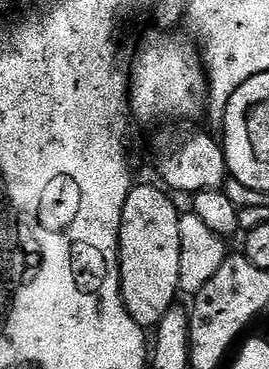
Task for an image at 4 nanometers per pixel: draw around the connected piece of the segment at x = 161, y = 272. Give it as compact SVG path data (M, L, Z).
M135 183L131 187L128 198L124 202L118 231L118 265L122 301L131 318L144 330L153 329L162 321L164 314L168 314L168 310L175 307L174 296L179 295L180 282L180 209L165 196L167 193L157 183L155 184Z

